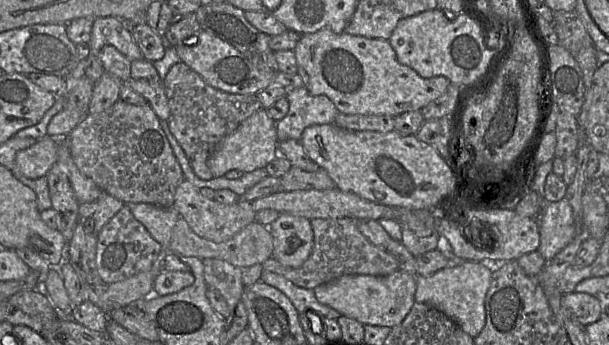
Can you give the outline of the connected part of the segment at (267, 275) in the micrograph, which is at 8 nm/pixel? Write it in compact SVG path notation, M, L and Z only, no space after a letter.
M263 269L260 280L281 290L299 313L312 310L328 319L337 319L341 316L337 310L320 303L313 289L299 287L282 275Z

